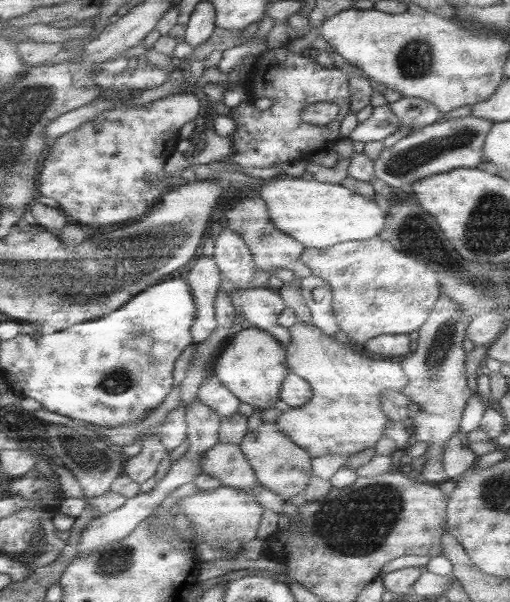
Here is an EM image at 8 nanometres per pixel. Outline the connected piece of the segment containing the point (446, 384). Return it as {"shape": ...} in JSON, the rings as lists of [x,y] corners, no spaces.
{"shape":[[[441,294],[427,321],[417,331],[417,349],[399,359],[402,370],[408,377],[408,384],[399,392],[421,407],[421,413],[415,414],[413,435],[417,442],[428,445],[423,455],[427,457],[427,462],[420,479],[431,485],[448,481],[443,469],[442,451],[446,441],[459,429],[459,420],[468,411],[469,401],[475,392],[467,386],[465,374],[466,352],[463,341],[466,339],[469,319],[469,316],[464,316],[464,311],[456,301]]]}

